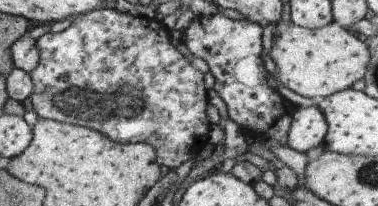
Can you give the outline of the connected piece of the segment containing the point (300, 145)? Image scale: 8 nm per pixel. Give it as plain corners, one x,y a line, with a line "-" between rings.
317,105
297,107
288,128
287,146
306,153
310,148
323,144
327,131
327,119

